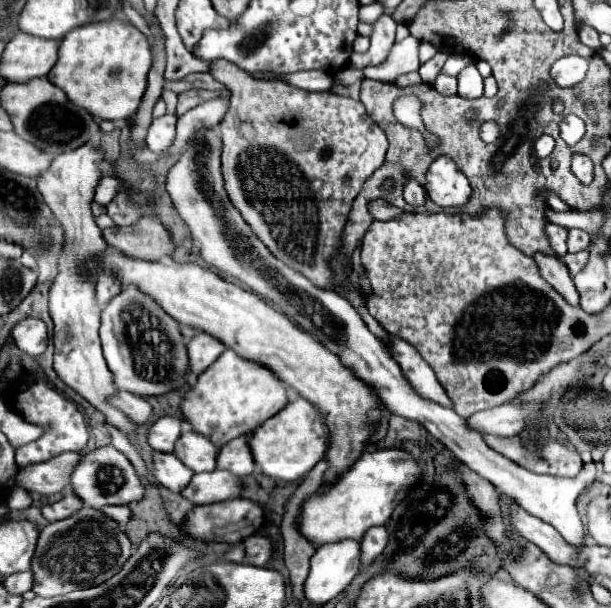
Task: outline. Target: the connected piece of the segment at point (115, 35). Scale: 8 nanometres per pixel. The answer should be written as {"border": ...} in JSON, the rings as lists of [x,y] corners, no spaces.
{"border":[[[104,20],[74,28],[58,46],[58,62],[48,74],[48,80],[58,86],[70,102],[88,110],[102,120],[130,120],[146,90],[146,76],[152,66],[150,44],[132,24]]]}

